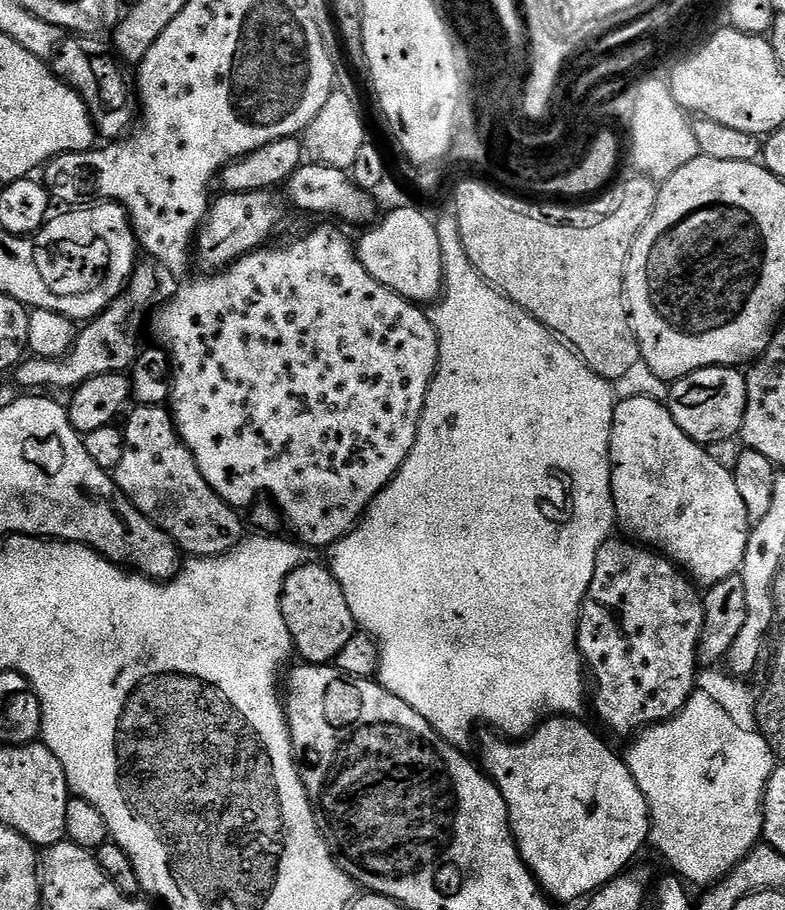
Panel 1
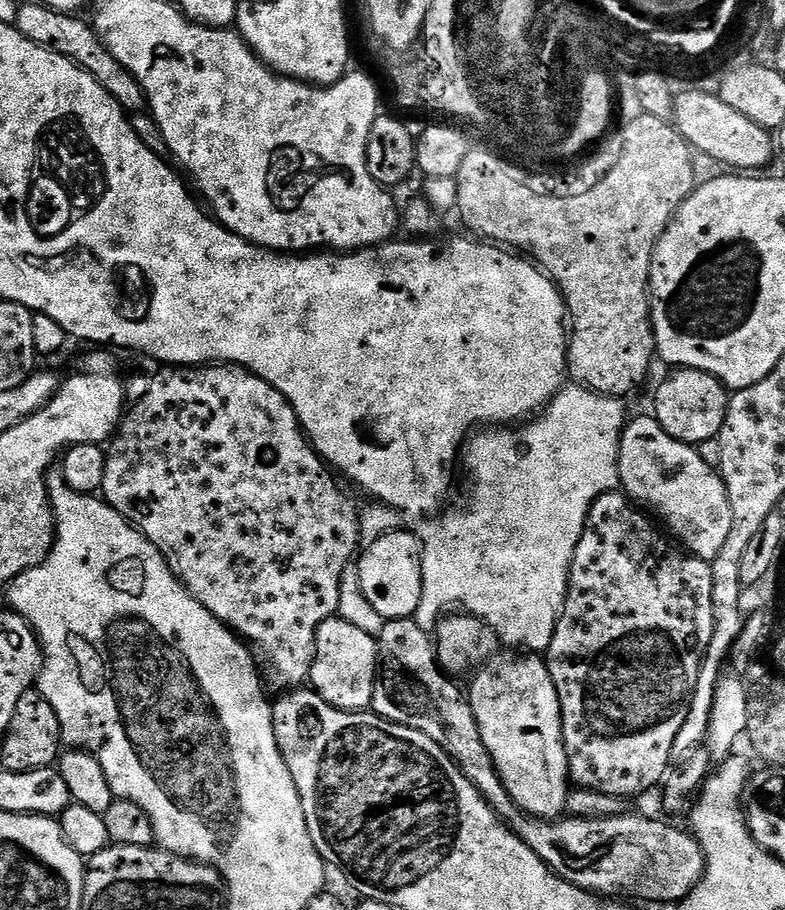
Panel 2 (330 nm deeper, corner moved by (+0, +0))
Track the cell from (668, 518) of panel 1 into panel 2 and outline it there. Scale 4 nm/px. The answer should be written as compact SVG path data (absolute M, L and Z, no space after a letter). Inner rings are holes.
M655 415L625 423L620 434L620 488L629 500L651 513L665 529L668 527L667 531L691 555L709 562L718 558L732 525L724 481L717 469L702 462L693 445L666 434Z

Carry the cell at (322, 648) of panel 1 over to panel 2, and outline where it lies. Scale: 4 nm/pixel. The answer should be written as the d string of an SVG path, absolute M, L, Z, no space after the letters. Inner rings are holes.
M341 618L327 620L322 622L322 626L318 626L316 657L312 663L310 684L327 704L340 712L362 712L371 709L377 667L377 637Z

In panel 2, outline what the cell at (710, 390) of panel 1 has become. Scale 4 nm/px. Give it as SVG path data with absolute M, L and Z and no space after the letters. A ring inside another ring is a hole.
M682 368L673 373L669 380L662 381L656 388L656 421L662 426L662 430L666 430L666 434L683 444L695 446L707 440L717 439L722 430L722 422L726 418L729 389L708 372Z

